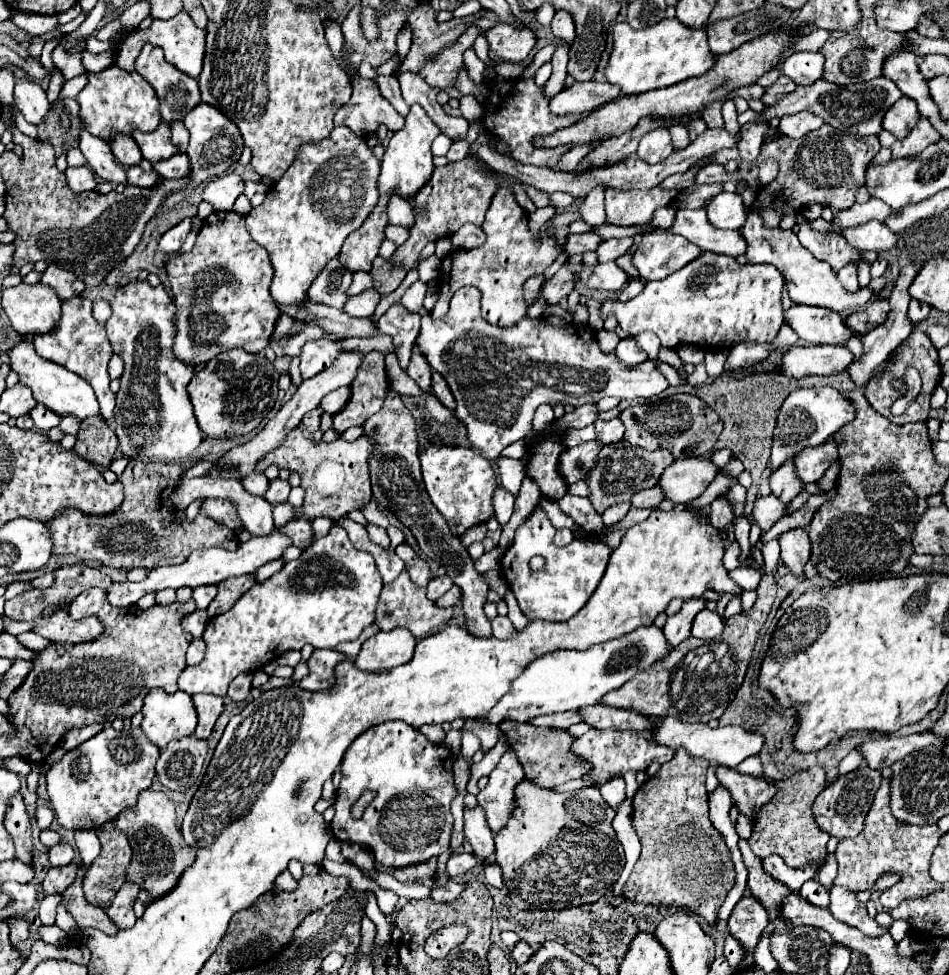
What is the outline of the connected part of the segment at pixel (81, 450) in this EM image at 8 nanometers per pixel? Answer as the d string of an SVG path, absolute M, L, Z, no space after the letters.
M103 418L81 420L81 426L79 426L79 432L75 438L77 440L71 450L77 456L81 456L83 460L89 460L93 464L101 464L101 466L109 468L118 439Z

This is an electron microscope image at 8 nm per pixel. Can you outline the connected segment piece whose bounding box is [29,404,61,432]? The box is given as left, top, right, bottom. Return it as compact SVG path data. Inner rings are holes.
M37 404L35 410L33 410L29 416L33 418L35 428L37 428L39 432L47 432L49 428L53 428L53 426L57 426L57 424L61 422L61 416L57 416L55 412L49 412L43 404Z

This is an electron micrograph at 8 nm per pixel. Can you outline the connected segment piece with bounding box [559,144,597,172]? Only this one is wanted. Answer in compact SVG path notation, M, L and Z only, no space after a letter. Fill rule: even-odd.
M585 144L585 146L577 146L577 148L571 148L571 150L567 150L567 154L563 154L561 156L561 160L559 160L559 170L565 170L565 172L571 172L577 164L579 164L579 160L587 154L587 150L591 150L591 148L595 148L597 144Z

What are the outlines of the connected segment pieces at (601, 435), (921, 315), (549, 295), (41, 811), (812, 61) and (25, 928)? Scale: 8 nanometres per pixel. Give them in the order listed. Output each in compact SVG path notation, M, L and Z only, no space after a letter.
M613 418L609 422L603 422L603 420L595 420L595 434L597 434L597 440L599 444L613 444L613 442L619 442L623 438L623 422L619 422L619 418Z
M911 300L907 316L909 316L909 320L911 320L913 324L921 324L921 322L925 322L925 320L927 320L927 316L929 316L929 312L931 312L931 310L933 310L931 306L927 306L927 304L919 302L919 300Z
M561 268L555 276L551 276L543 284L543 298L547 304L559 304L563 298L569 296L569 292L575 288L575 274L567 268Z
M39 804L39 806L37 806L37 810L35 810L35 820L37 820L37 826L39 826L41 830L49 828L51 816L53 816L53 810L51 810L49 806L45 806L45 804Z
M795 52L783 64L781 72L795 84L809 84L821 78L823 54L821 52Z
M15 920L15 922L9 922L9 928L11 928L11 944L13 946L19 946L27 940L29 936L29 922L27 920Z

